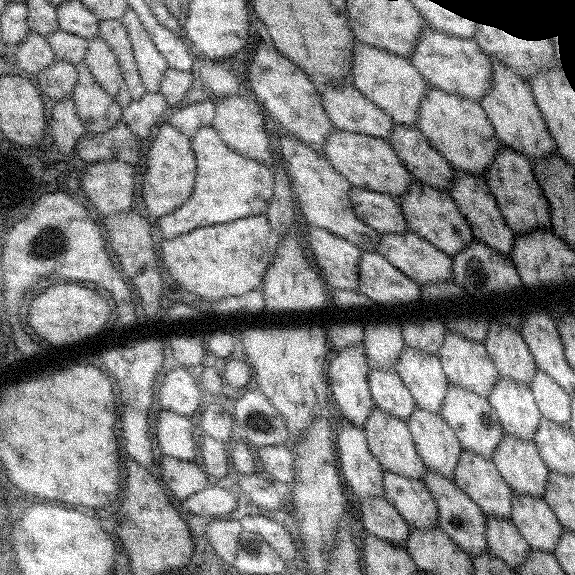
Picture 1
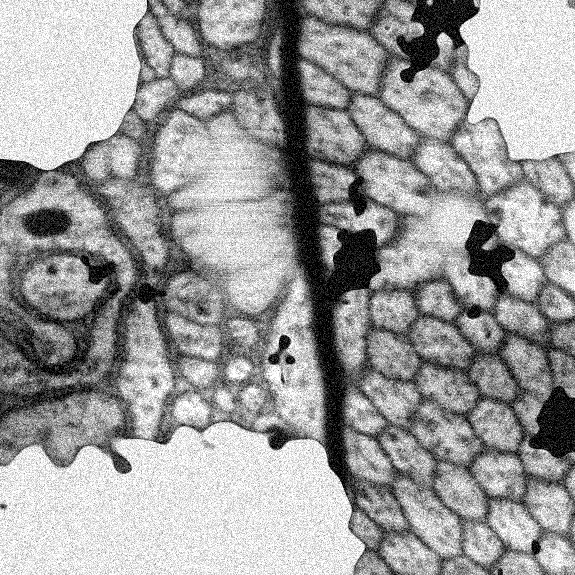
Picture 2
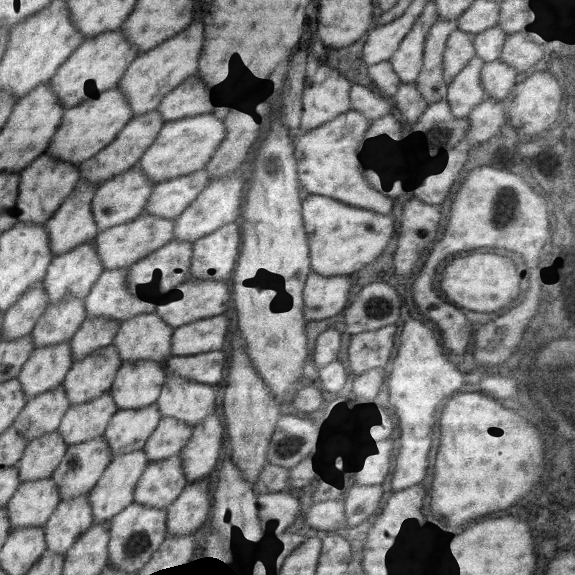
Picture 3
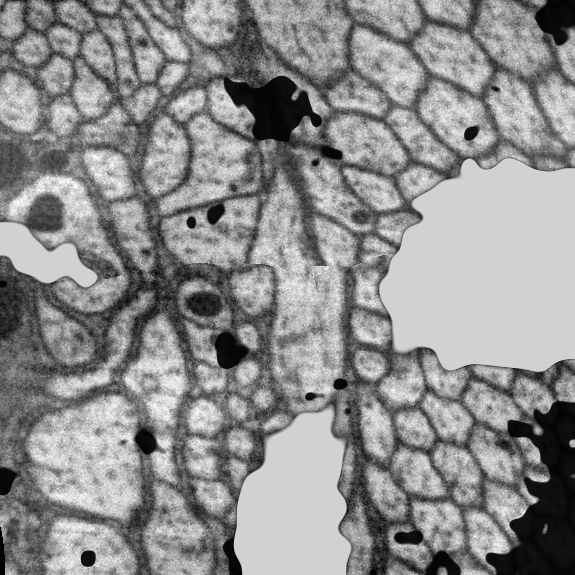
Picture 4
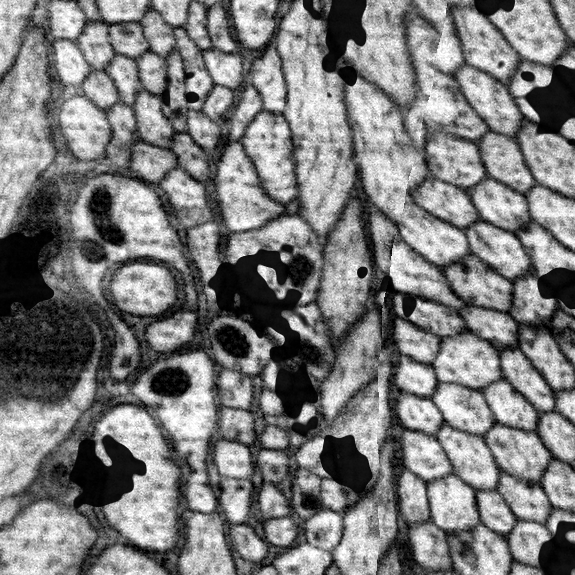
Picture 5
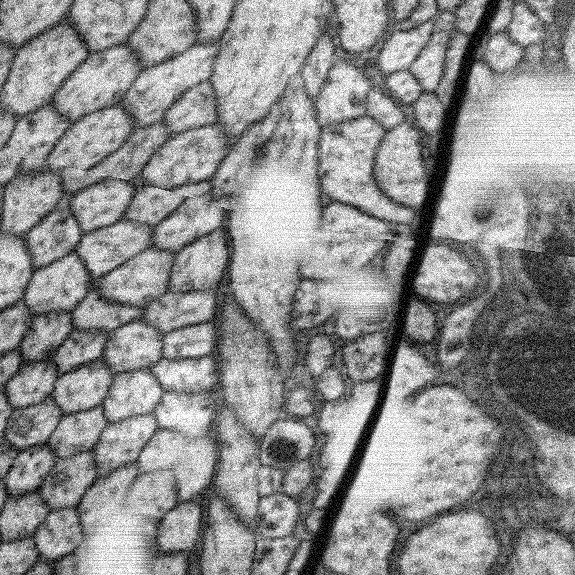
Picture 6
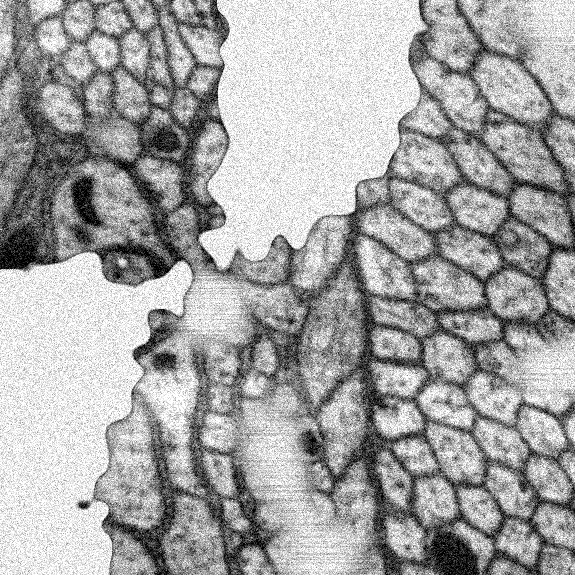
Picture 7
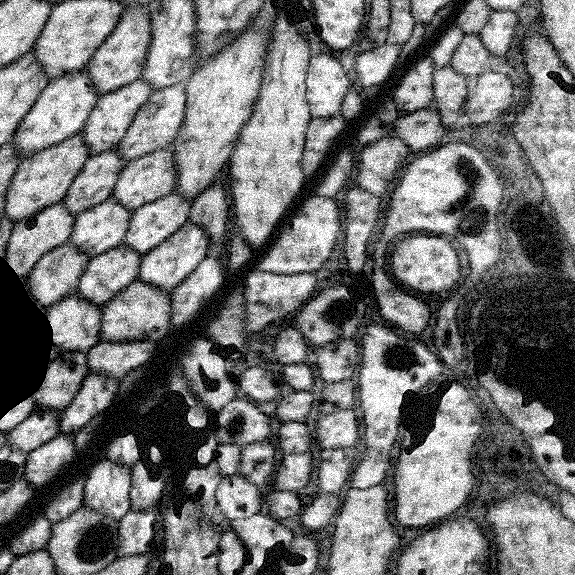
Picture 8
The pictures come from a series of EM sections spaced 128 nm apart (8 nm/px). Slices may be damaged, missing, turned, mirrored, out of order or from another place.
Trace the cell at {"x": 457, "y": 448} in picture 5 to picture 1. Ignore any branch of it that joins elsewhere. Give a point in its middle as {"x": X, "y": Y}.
{"x": 427, "y": 377}

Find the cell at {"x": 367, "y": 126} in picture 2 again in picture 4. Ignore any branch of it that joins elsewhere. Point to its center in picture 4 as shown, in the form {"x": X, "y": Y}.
{"x": 425, "y": 147}

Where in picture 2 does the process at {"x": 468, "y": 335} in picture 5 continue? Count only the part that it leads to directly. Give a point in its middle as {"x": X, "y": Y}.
{"x": 395, "y": 310}

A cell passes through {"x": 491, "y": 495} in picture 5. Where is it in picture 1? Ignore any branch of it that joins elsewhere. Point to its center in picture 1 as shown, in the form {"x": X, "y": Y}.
{"x": 440, "y": 449}

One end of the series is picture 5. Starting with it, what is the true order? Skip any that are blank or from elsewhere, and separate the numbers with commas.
5, 8, 7, 6, 3, 4, 1, 2

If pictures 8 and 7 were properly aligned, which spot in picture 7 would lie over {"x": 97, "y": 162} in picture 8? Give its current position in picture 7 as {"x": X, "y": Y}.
{"x": 489, "y": 151}

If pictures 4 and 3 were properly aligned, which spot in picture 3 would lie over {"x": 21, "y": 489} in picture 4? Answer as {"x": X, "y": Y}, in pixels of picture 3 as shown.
{"x": 565, "y": 490}

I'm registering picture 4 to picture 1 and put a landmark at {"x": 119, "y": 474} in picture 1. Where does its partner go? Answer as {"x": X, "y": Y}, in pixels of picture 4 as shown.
{"x": 134, "y": 488}

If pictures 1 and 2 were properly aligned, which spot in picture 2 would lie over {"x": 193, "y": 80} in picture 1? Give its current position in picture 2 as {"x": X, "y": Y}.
{"x": 215, "y": 66}

